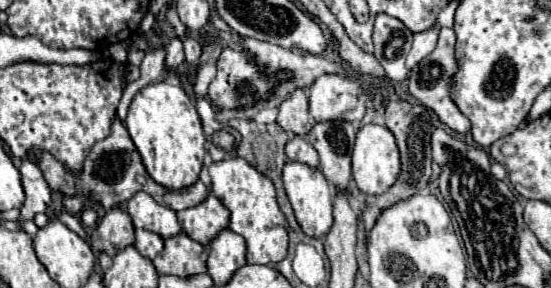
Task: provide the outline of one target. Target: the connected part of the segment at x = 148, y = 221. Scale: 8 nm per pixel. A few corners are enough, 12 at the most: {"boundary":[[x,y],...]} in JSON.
{"boundary":[[146,192],[128,200],[134,228],[162,238],[180,234],[176,212]]}

